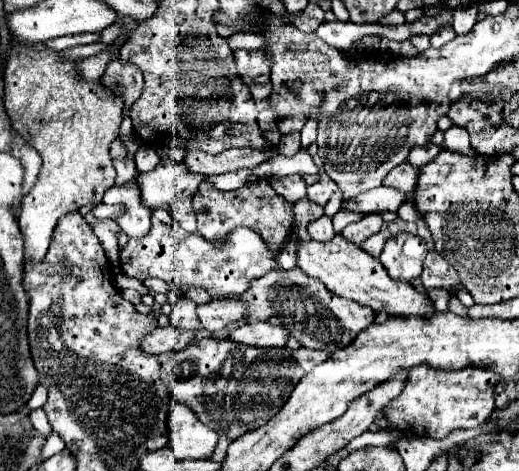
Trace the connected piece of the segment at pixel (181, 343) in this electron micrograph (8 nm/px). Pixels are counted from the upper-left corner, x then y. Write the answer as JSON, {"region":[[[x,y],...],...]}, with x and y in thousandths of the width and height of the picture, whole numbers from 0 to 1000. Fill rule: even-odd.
{"region":[[[318,692],[283,709],[279,722],[272,726],[272,739],[283,752],[314,752],[329,743],[353,743],[372,718],[376,718],[372,701],[345,701],[337,692]]]}

